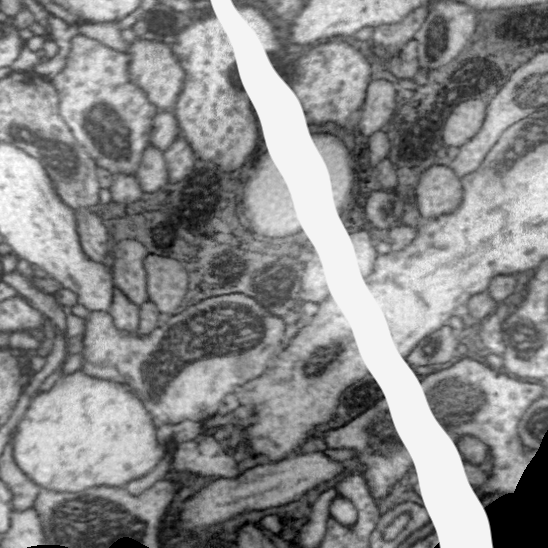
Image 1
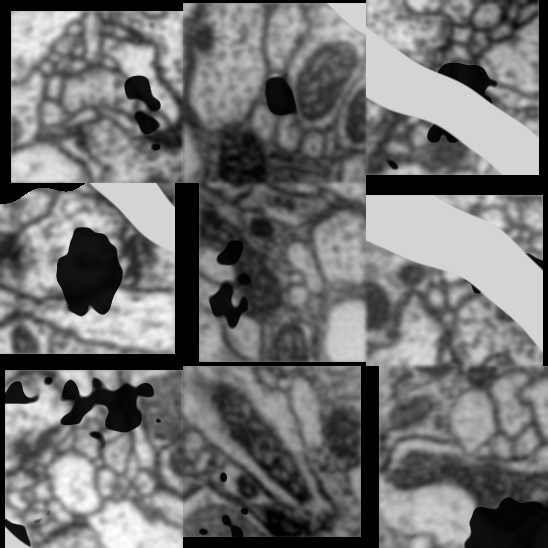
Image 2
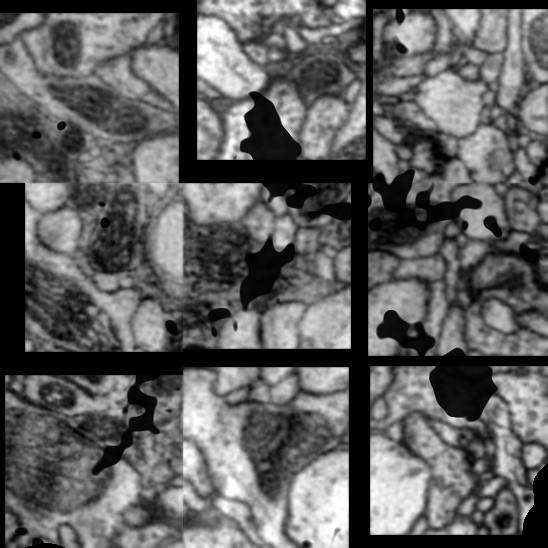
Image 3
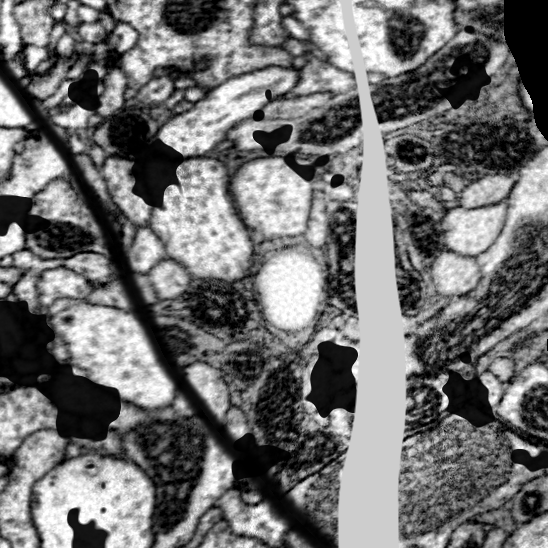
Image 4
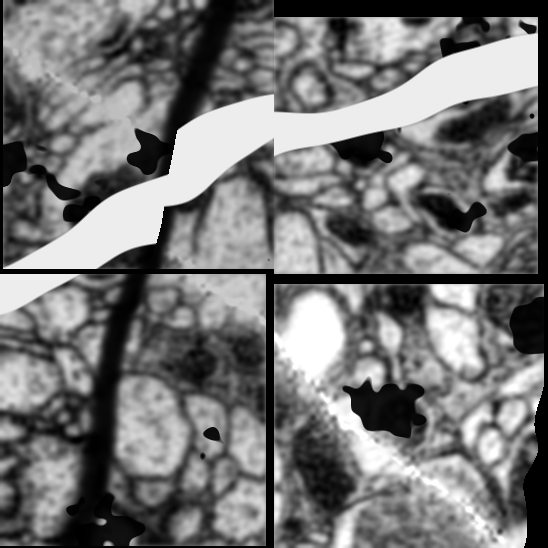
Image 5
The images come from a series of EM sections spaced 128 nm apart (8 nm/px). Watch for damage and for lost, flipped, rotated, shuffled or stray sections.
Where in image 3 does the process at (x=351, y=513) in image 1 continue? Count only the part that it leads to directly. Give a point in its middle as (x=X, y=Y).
(x=52, y=476)

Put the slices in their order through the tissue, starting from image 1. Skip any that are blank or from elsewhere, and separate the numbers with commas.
1, 2, 3, 4, 5

